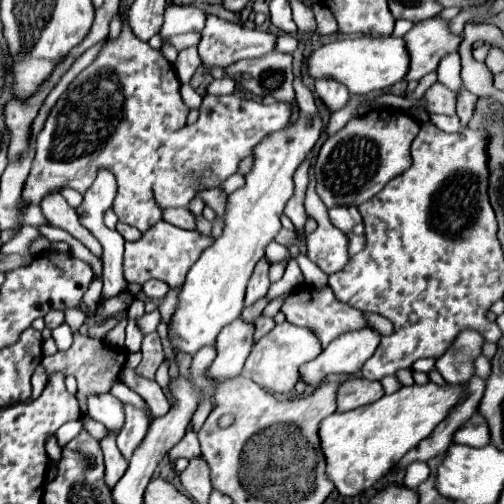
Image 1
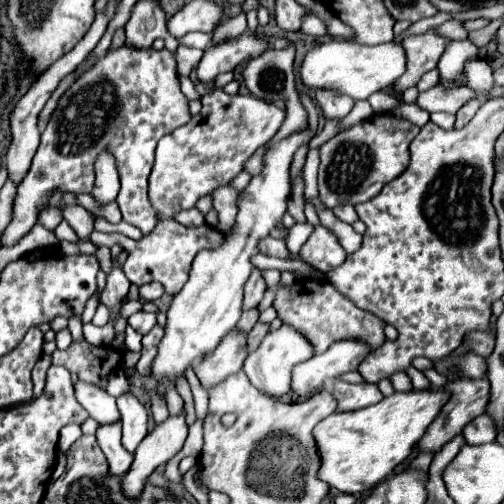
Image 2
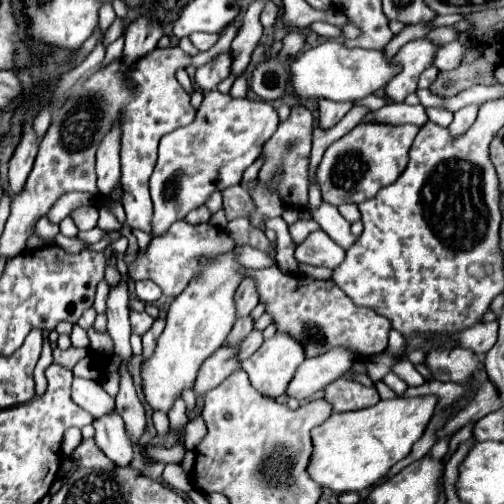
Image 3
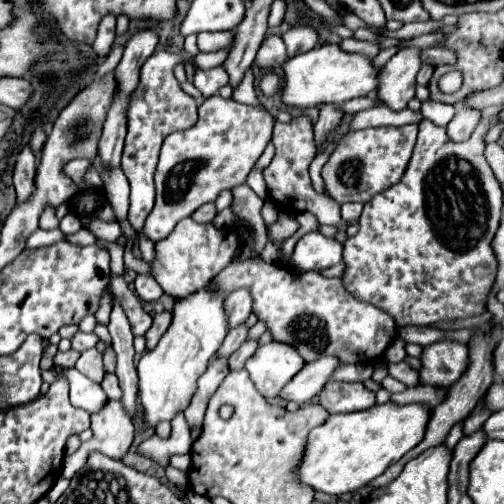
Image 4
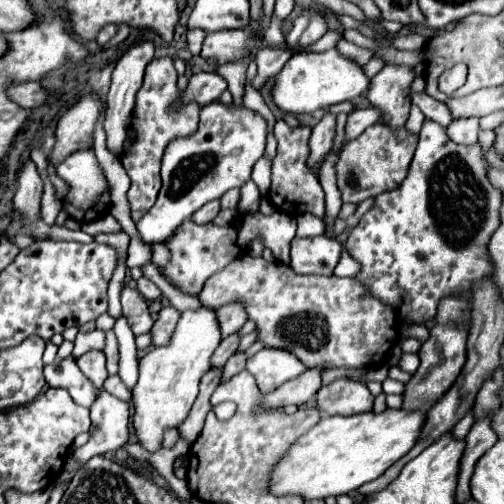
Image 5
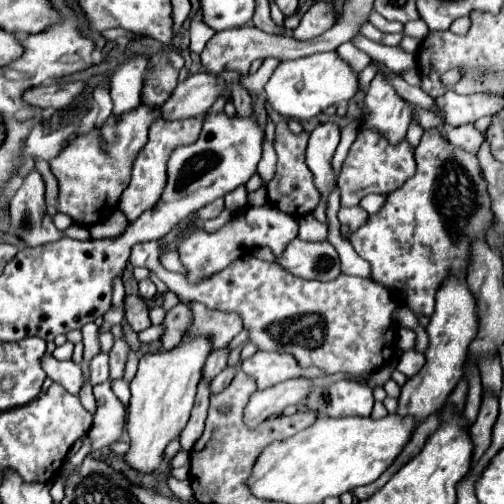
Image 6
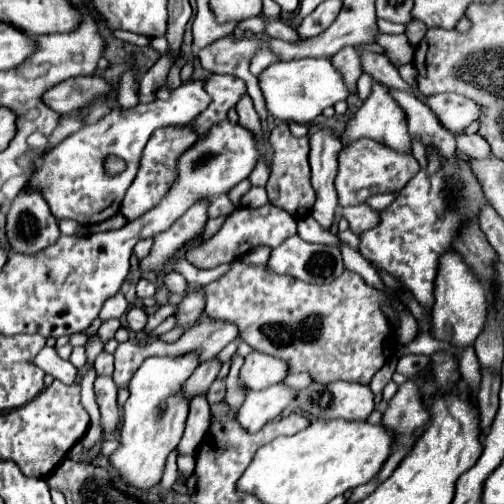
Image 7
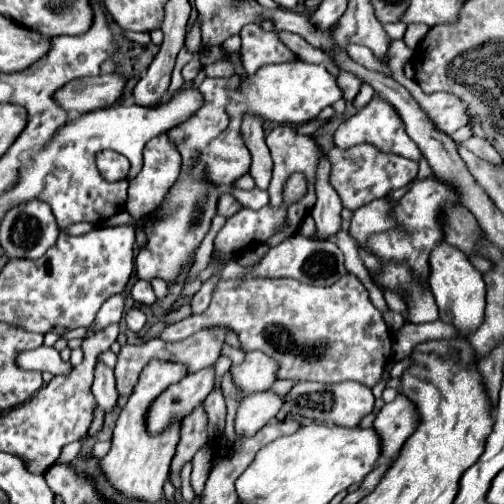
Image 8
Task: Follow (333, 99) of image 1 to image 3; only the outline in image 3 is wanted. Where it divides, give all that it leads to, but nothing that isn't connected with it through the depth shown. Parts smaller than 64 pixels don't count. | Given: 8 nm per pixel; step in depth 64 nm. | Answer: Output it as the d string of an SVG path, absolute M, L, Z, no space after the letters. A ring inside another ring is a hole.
M318 100L318 110L320 110L320 128L332 128L342 120L344 114L352 108L352 102L332 102L332 100Z

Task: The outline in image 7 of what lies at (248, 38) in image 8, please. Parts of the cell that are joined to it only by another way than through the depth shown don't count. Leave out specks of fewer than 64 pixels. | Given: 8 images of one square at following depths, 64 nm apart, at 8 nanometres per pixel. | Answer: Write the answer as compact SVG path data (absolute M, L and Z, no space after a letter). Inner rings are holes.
M264 46L264 48L260 48L260 50L256 52L256 56L254 56L254 60L251 61L249 69L252 74L260 74L260 72L270 66L272 62L276 62L276 56L274 56L272 52L268 52L268 48Z

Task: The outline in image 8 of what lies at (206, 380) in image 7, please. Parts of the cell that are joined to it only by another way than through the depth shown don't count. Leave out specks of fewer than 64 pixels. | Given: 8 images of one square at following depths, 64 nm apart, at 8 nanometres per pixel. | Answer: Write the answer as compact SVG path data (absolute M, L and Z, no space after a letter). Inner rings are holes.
M202 368L200 372L188 374L178 384L170 386L166 392L162 392L148 412L148 430L150 432L162 432L172 416L186 416L190 414L198 404L204 402L204 398L214 388L214 368Z

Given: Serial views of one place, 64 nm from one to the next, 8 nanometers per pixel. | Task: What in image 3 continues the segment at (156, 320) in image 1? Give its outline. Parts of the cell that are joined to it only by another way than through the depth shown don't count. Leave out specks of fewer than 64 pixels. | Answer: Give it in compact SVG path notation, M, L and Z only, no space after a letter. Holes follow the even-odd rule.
M130 312L130 324L132 324L132 332L142 336L144 332L148 332L152 328L154 318L146 312L142 312L142 314L140 312Z

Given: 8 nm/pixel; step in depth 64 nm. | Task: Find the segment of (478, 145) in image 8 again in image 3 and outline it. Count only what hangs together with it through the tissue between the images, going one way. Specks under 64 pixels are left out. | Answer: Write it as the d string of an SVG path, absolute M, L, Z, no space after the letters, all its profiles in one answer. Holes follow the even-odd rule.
M478 106L460 108L460 110L454 114L454 122L448 126L448 130L450 130L454 136L464 134L464 132L472 126L472 122L476 120L476 114L478 114Z

